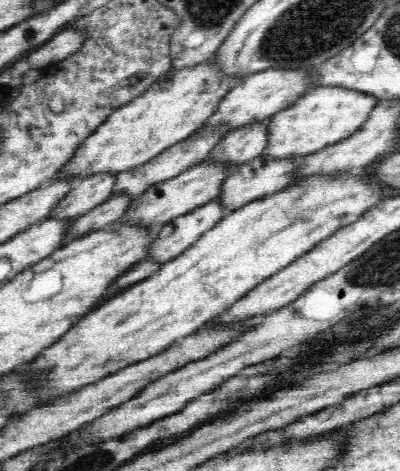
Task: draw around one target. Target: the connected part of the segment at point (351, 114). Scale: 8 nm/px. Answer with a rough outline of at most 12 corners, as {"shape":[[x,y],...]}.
{"shape":[[317,86],[267,123],[263,156],[305,157],[359,131],[377,98]]}

